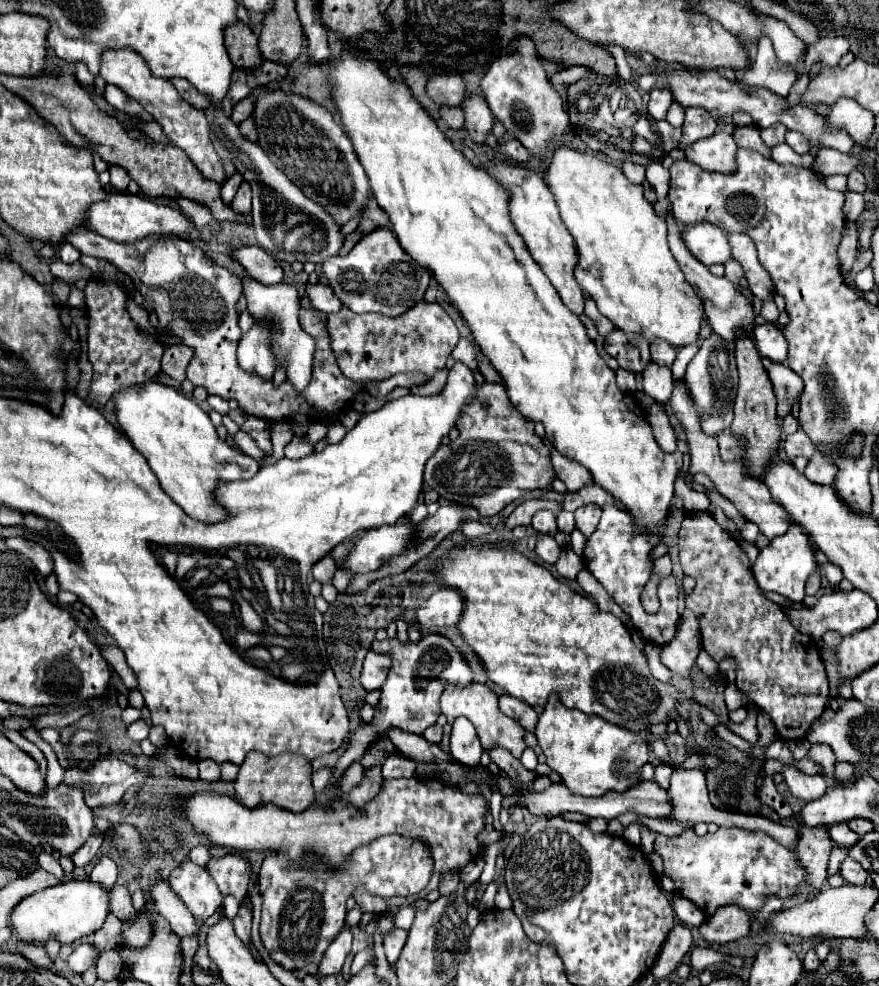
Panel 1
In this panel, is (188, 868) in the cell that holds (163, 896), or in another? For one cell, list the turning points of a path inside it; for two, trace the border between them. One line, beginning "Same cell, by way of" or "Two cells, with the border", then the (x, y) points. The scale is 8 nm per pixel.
Two cells, with the border (165, 881), (169, 884), (172, 892), (175, 892), (176, 896), (186, 905), (186, 908), (190, 910), (196, 924), (202, 925)

